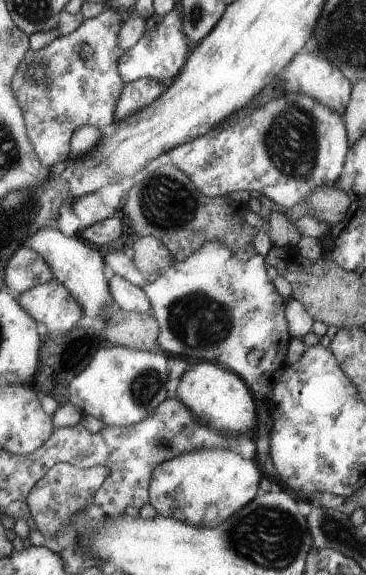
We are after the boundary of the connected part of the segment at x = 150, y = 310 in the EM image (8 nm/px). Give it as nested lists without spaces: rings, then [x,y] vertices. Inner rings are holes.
[[[114,275],[108,283],[111,298],[118,303],[119,310],[154,315],[154,305],[146,298],[142,288],[125,281],[118,275]]]

